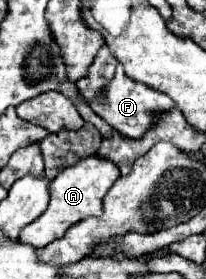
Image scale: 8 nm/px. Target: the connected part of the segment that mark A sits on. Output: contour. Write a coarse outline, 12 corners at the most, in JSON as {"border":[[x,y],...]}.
{"border":[[79,160],[51,182],[49,208],[19,242],[45,248],[103,212],[113,162]]}

